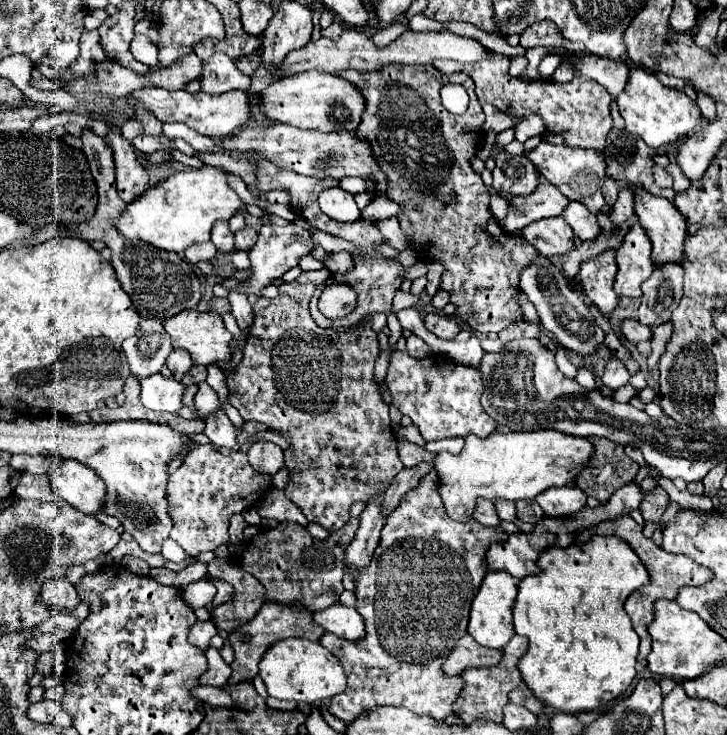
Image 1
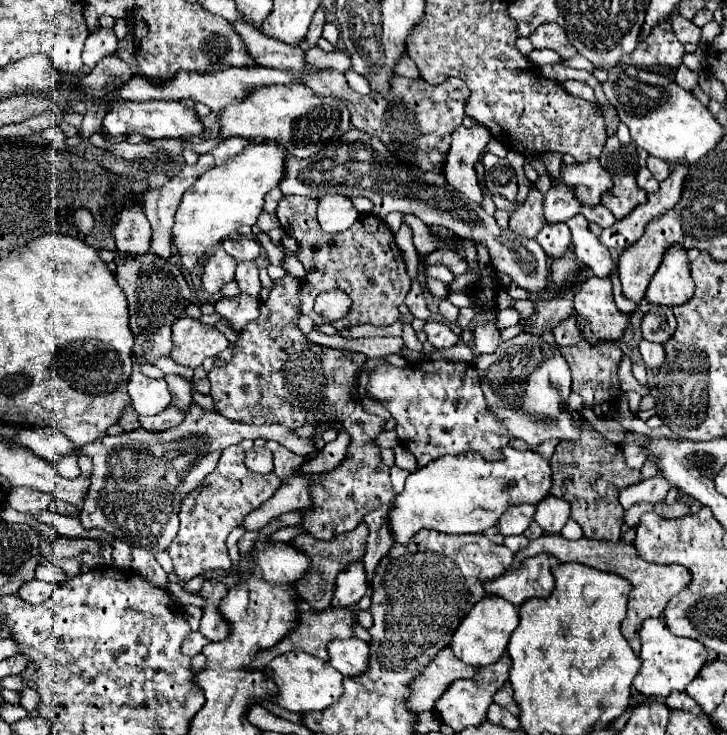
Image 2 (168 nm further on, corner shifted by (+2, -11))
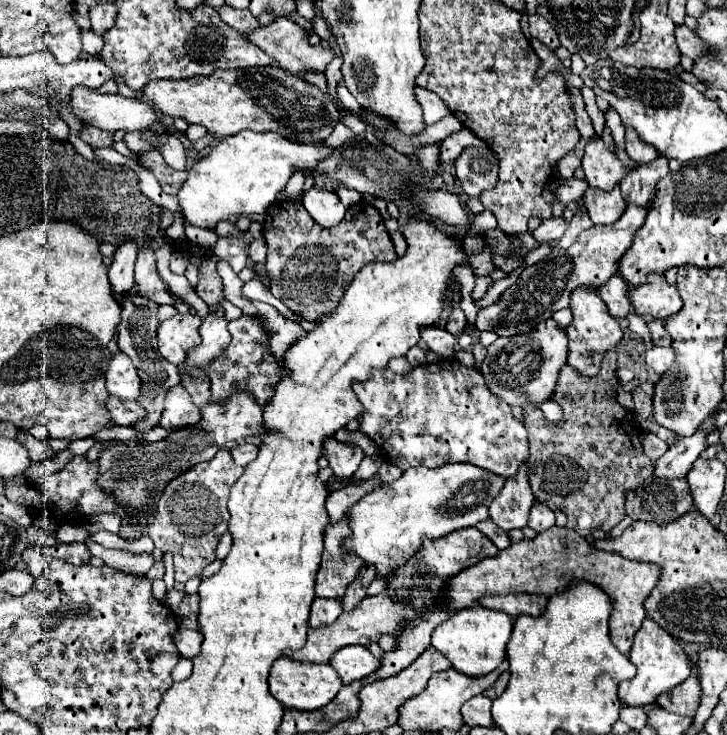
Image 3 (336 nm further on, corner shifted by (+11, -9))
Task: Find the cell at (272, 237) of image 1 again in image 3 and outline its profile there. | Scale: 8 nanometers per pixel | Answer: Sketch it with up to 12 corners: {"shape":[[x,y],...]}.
{"shape":[[208,314],[202,344],[188,354],[180,372],[204,370],[232,340],[224,316]]}

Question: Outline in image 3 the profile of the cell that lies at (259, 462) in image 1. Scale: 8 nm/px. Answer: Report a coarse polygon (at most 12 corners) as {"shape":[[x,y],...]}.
{"shape":[[238,444],[230,450],[238,466],[246,466],[258,454],[254,444]]}

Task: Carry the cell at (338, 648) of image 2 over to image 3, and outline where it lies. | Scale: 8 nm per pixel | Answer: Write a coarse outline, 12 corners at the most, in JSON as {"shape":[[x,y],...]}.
{"shape":[[346,646],[330,666],[344,684],[376,672],[380,660],[364,646]]}

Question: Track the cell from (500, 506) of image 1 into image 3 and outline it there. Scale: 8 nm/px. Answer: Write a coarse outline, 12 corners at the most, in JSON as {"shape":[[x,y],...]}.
{"shape":[[528,464],[490,504],[502,530],[524,528],[534,504]]}

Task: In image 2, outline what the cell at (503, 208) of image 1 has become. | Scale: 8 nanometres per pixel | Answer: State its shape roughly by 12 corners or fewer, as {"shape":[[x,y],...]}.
{"shape":[[459,126],[445,162],[447,182],[477,204],[483,196],[473,166],[489,130]]}

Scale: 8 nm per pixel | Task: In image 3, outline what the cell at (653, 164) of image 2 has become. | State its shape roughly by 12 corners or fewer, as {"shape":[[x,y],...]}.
{"shape":[[626,126],[626,152],[638,164],[656,158],[652,146],[644,146],[636,130]]}

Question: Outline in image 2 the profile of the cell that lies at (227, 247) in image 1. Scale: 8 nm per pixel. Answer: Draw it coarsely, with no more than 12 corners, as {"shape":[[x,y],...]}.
{"shape":[[217,248],[203,268],[203,288],[217,294],[235,276],[235,258]]}

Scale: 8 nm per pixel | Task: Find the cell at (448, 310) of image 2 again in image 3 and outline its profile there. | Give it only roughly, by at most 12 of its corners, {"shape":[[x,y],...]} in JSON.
{"shape":[[458,298],[452,300],[446,330],[458,336],[466,328],[466,318]]}

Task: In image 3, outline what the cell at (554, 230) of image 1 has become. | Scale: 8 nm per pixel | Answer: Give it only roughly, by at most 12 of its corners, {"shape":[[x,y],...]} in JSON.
{"shape":[[550,216],[534,230],[542,242],[560,240],[568,228],[562,216]]}

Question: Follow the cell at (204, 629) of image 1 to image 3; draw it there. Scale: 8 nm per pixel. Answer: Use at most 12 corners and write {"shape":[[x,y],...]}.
{"shape":[[178,628],[176,646],[182,658],[200,654],[202,634]]}

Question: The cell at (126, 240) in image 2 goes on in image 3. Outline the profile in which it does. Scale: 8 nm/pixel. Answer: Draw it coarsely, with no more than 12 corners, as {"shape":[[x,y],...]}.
{"shape":[[120,244],[110,284],[120,300],[134,286],[136,244]]}

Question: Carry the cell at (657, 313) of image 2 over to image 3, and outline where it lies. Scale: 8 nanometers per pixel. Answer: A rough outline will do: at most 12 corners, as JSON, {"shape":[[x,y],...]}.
{"shape":[[648,322],[654,346],[670,346],[664,322]]}

